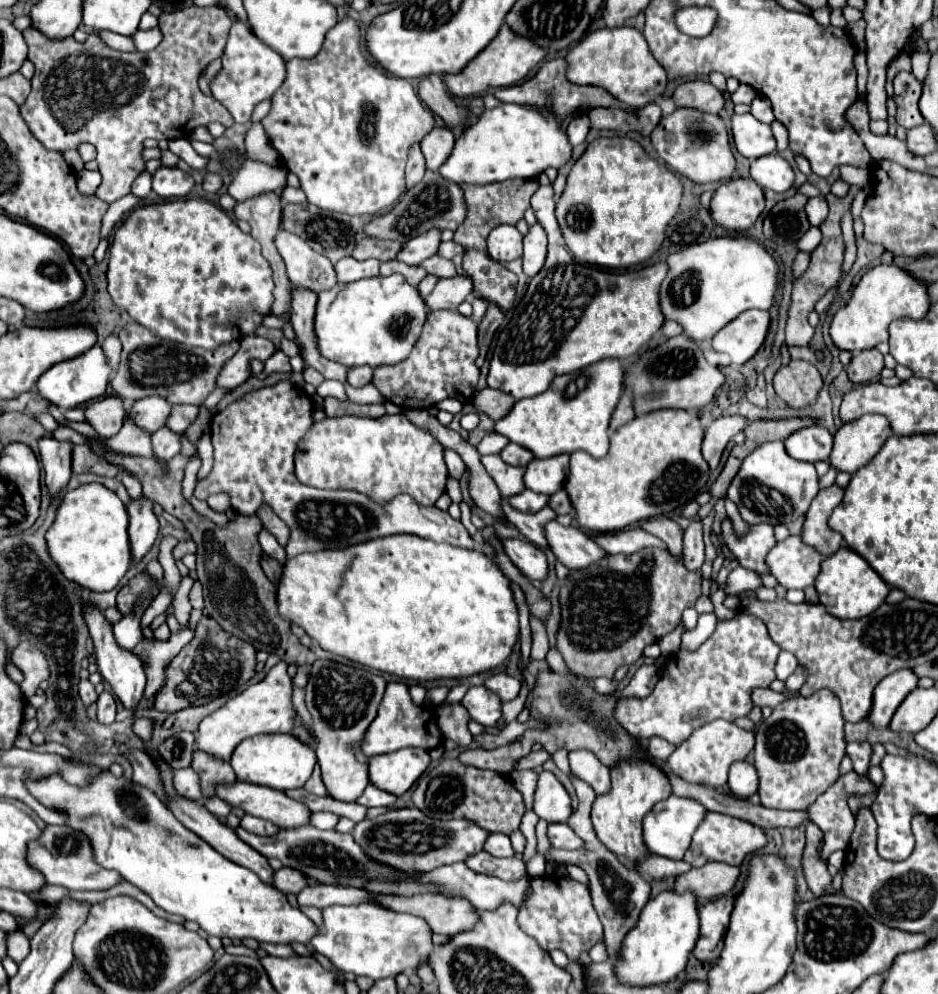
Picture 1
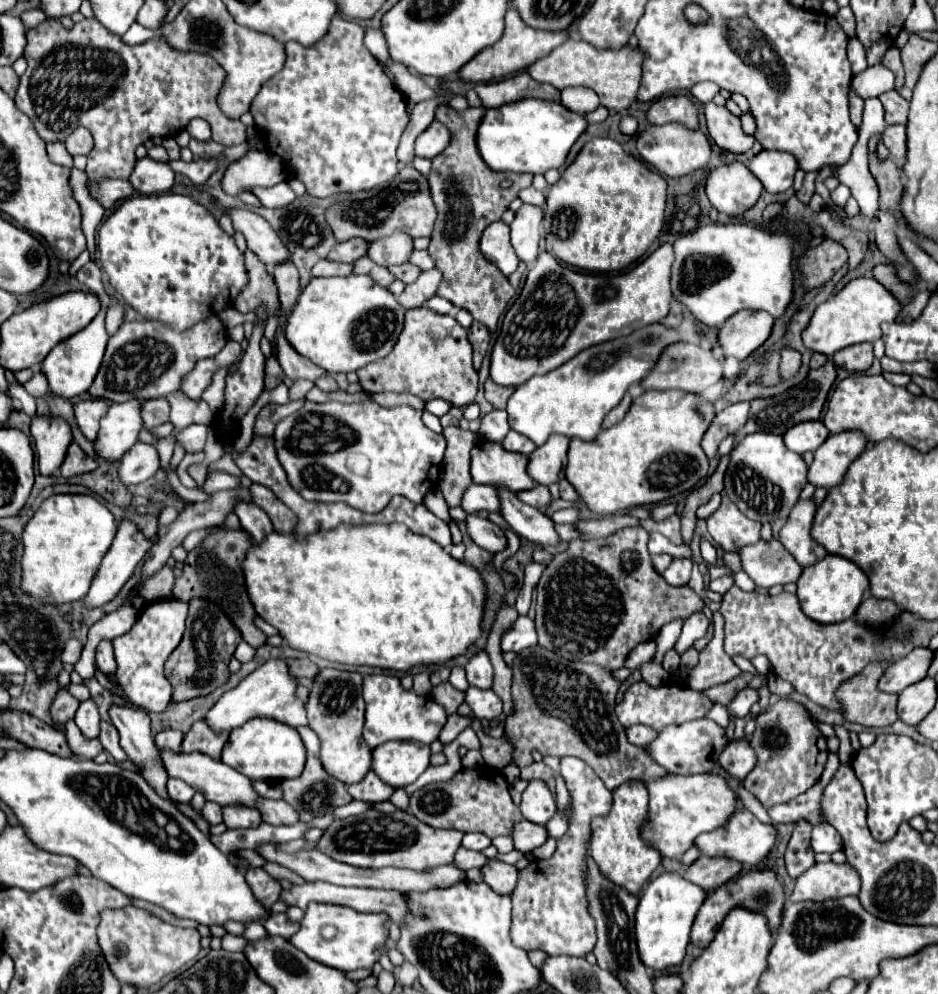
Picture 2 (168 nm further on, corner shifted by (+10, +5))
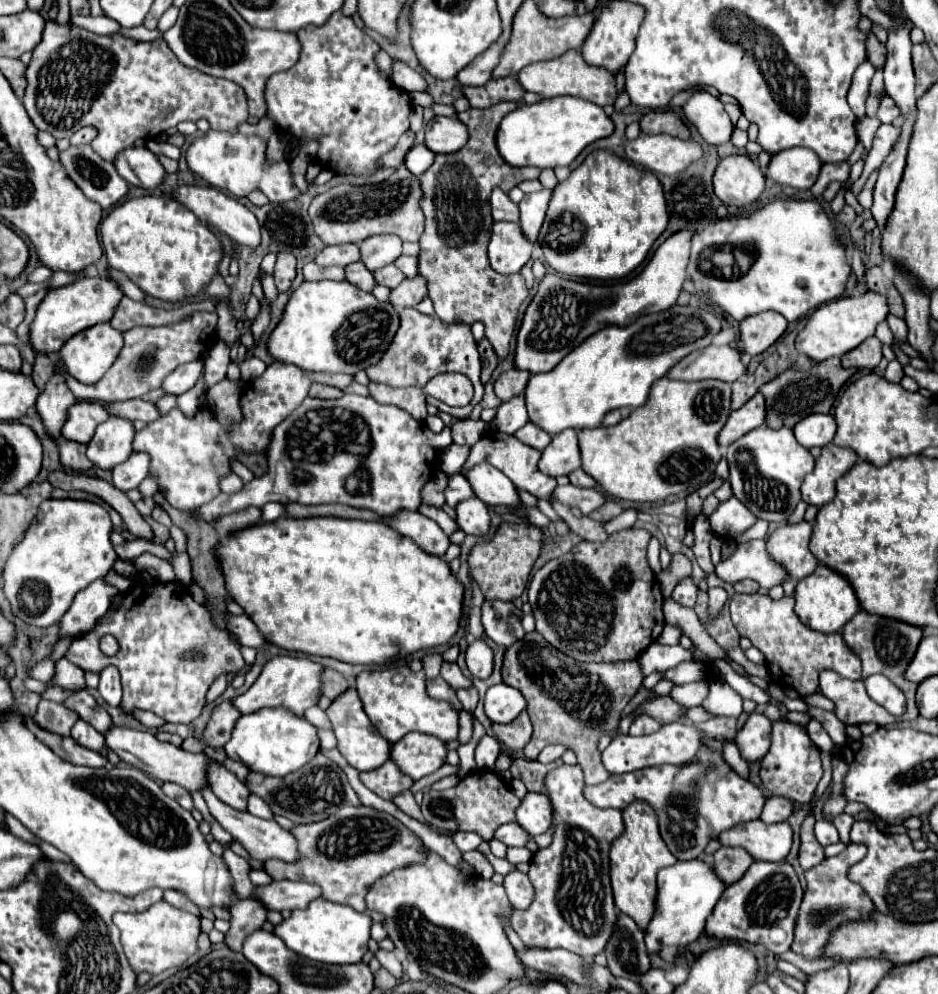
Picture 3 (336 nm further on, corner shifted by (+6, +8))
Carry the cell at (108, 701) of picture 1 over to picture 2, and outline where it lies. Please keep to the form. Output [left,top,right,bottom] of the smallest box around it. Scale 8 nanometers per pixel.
[75,699,99,739]

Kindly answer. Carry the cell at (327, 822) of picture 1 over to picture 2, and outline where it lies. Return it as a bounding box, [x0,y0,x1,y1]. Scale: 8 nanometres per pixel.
[255,797,299,825]

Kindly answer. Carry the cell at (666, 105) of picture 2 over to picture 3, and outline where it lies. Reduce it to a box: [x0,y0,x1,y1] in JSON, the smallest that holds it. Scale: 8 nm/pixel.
[641,110,691,138]

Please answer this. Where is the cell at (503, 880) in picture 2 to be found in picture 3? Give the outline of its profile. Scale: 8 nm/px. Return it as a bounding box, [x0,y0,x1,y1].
[503,870,533,910]

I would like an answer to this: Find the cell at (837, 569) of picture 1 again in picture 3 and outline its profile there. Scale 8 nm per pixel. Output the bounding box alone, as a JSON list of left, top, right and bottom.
[793,564,861,634]

